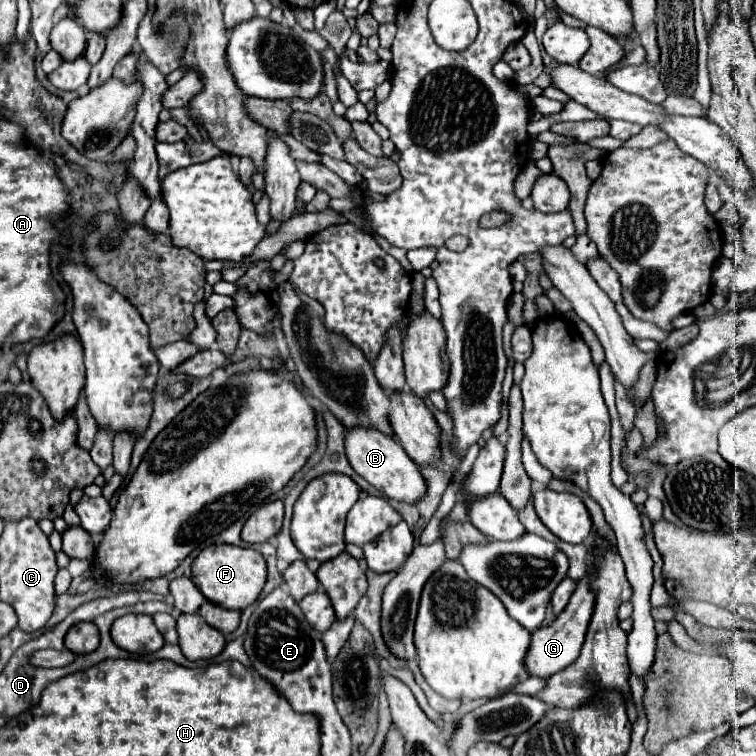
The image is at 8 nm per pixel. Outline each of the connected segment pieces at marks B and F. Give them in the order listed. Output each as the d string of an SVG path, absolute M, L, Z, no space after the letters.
M347 427L345 429L345 455L349 465L367 479L373 487L383 491L389 499L413 503L423 497L425 493L425 481L419 473L419 467L411 461L411 457L405 453L401 443L393 439L391 435L379 433L373 427Z
M209 545L205 547L191 565L191 579L195 587L215 605L225 609L243 611L249 607L261 593L267 577L265 559L259 551L237 547L237 545Z

